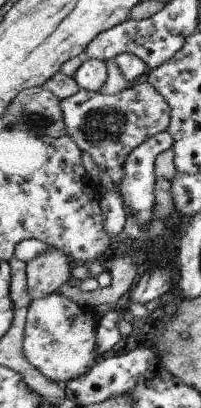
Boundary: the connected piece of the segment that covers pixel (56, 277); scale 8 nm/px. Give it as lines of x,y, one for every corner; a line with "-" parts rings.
47,246
47,252
25,263
25,290
30,302
39,300
70,280
72,265
62,252

